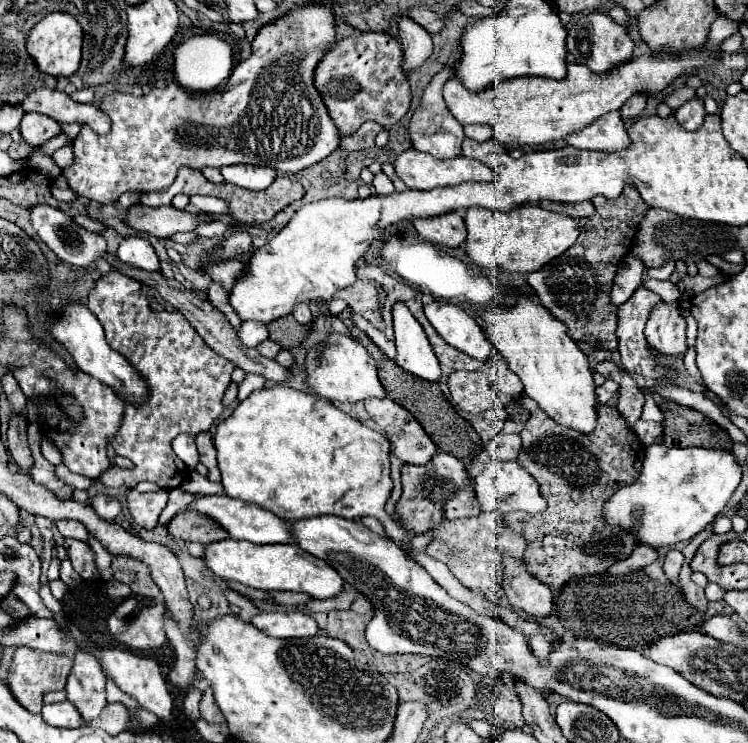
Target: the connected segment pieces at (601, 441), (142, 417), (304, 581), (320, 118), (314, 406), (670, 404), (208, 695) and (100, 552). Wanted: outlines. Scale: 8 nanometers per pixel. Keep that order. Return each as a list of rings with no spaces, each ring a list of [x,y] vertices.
[[[522,395],[518,403],[530,413],[520,433],[522,451],[518,463],[538,481],[548,507],[538,515],[510,513],[504,519],[510,529],[526,539],[524,559],[530,565],[530,573],[558,589],[572,577],[606,571],[616,561],[626,559],[638,545],[630,531],[604,523],[602,503],[620,487],[638,479],[646,447],[612,405],[598,405],[596,429],[592,435],[582,435],[554,423],[528,395]]]
[[[110,271],[110,273],[102,275],[90,287],[88,309],[100,319],[100,323],[106,331],[108,345],[114,351],[118,351],[120,355],[124,355],[148,385],[148,397],[140,405],[132,405],[130,401],[126,401],[120,431],[116,431],[116,435],[112,439],[114,451],[122,457],[128,457],[134,463],[134,469],[112,467],[102,473],[102,483],[106,487],[134,489],[140,481],[152,481],[164,489],[174,489],[184,481],[188,469],[177,456],[172,456],[172,439],[180,433],[196,437],[198,433],[210,431],[212,423],[216,423],[216,419],[224,411],[222,397],[224,397],[224,391],[230,383],[230,375],[236,365],[232,361],[228,361],[226,357],[218,355],[216,351],[212,351],[204,343],[204,339],[196,333],[196,329],[186,321],[186,317],[182,313],[154,313],[150,309],[146,295],[142,295],[142,291],[140,291],[140,283],[118,271]]]
[[[224,539],[204,547],[206,567],[220,579],[234,579],[246,587],[266,591],[302,591],[314,599],[330,599],[344,587],[344,579],[322,559],[302,551],[298,545],[254,545],[248,541]]]
[[[312,3],[290,9],[282,17],[260,27],[256,39],[252,41],[252,55],[238,63],[224,89],[192,93],[176,83],[170,83],[166,87],[156,87],[142,97],[134,97],[130,93],[106,93],[98,107],[106,111],[112,127],[106,135],[94,135],[90,127],[82,127],[78,137],[72,141],[74,163],[62,169],[70,191],[78,197],[108,205],[118,201],[118,197],[126,191],[148,193],[170,187],[176,179],[178,167],[182,165],[202,169],[250,163],[272,167],[280,173],[298,173],[322,161],[338,149],[342,139],[314,85],[314,71],[322,61],[322,55],[326,55],[334,43],[336,15],[328,9],[328,5]]]
[[[286,385],[264,387],[250,393],[230,417],[218,423],[214,447],[224,493],[274,511],[274,515],[286,521],[318,515],[338,515],[344,519],[362,519],[368,515],[382,519],[386,515],[384,503],[392,491],[388,439],[316,395]]]
[[[662,401],[664,415],[664,445],[668,447],[718,447],[730,449],[732,441],[724,429],[712,423],[702,413],[678,405],[674,401]]]
[[[206,689],[202,693],[202,701],[200,701],[200,717],[212,725],[222,725],[224,723],[224,715],[222,711],[218,709],[216,701],[214,701],[214,695],[212,695],[212,689]]]
[[[89,533],[88,545],[90,545],[90,549],[92,549],[94,555],[96,555],[96,567],[98,567],[101,578],[105,581],[113,579],[113,571],[111,568],[112,558],[110,553],[92,537],[91,533]]]

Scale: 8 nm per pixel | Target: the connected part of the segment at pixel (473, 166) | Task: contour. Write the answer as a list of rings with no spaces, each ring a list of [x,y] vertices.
[[[408,149],[396,159],[394,167],[396,167],[396,175],[406,183],[406,187],[418,189],[418,191],[430,191],[430,189],[436,189],[436,187],[454,187],[454,185],[460,185],[460,183],[466,183],[466,181],[478,181],[478,183],[494,181],[494,173],[490,171],[490,167],[486,167],[484,163],[480,163],[476,159],[466,159],[464,155],[442,161],[442,159],[434,159],[428,153]]]

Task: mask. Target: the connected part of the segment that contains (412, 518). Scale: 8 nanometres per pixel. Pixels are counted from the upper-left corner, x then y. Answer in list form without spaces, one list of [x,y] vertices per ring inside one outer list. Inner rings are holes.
[[[436,453],[428,465],[402,465],[402,497],[396,503],[394,519],[410,533],[426,533],[444,519],[462,519],[476,517],[480,513],[478,499],[472,487],[472,481],[466,475],[466,469],[460,459],[450,453]]]

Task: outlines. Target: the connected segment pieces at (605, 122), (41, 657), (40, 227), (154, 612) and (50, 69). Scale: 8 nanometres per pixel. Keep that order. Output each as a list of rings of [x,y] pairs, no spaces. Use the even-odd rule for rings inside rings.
[[[618,111],[598,117],[594,123],[590,123],[590,127],[582,127],[582,131],[572,131],[568,137],[564,137],[564,141],[576,149],[590,151],[622,151],[630,145]]]
[[[18,647],[14,651],[14,659],[6,677],[6,685],[10,687],[14,699],[26,707],[30,713],[40,713],[42,709],[42,695],[48,691],[60,691],[66,685],[66,679],[70,675],[70,667],[74,665],[74,659],[70,655],[58,655],[58,653],[44,653],[34,651],[26,647]]]
[[[40,205],[40,219],[32,219],[32,227],[40,239],[70,265],[88,267],[106,253],[106,241],[100,233],[78,227],[70,215],[50,205]]]
[[[128,597],[116,605],[106,619],[110,633],[130,649],[156,649],[166,641],[162,629],[164,603],[142,605],[134,597]]]
[[[48,13],[28,35],[26,47],[34,63],[38,63],[38,71],[46,71],[54,77],[70,77],[78,71],[80,55],[82,55],[82,27],[68,13]]]

